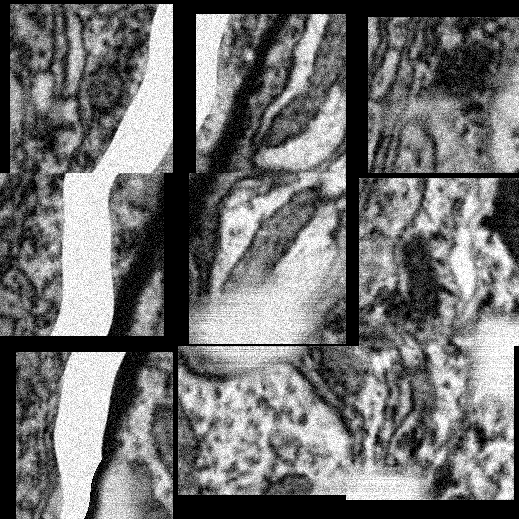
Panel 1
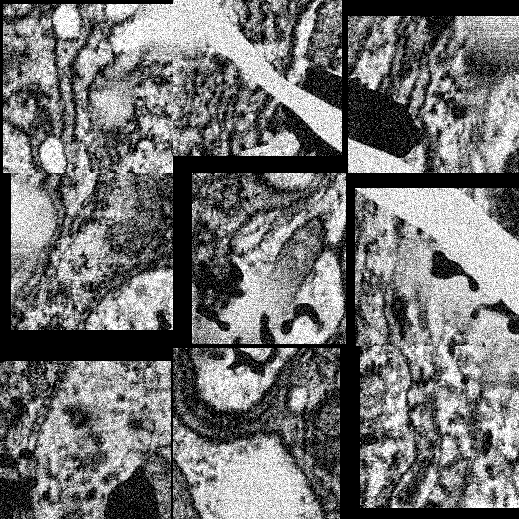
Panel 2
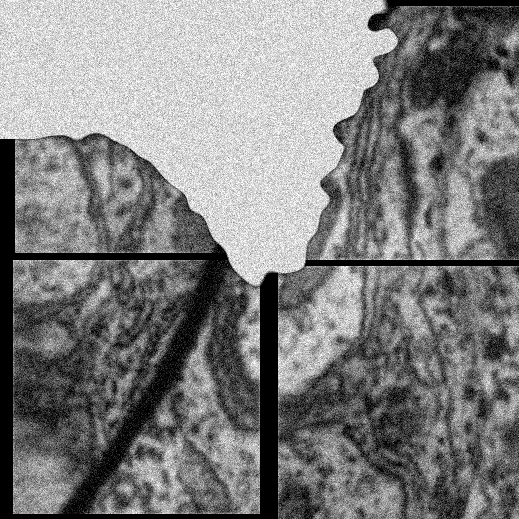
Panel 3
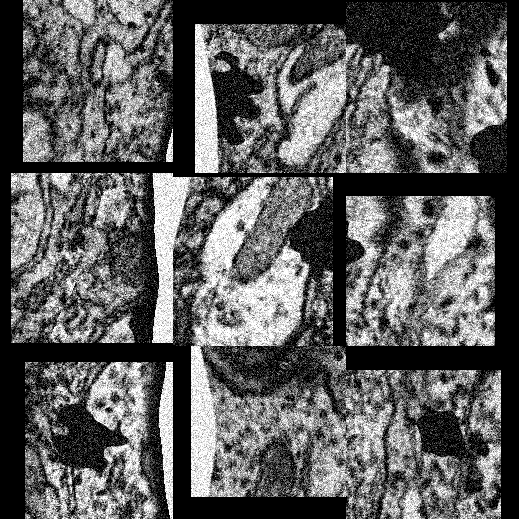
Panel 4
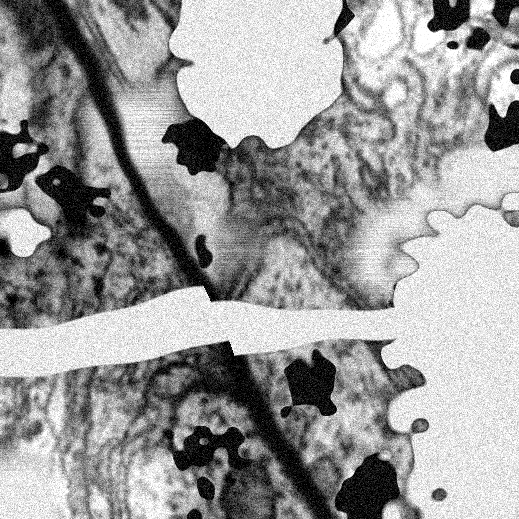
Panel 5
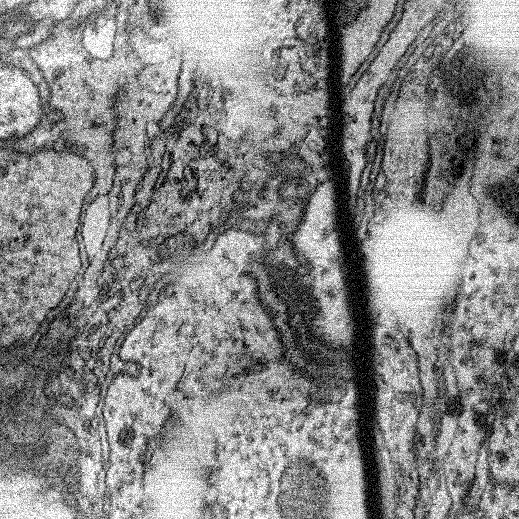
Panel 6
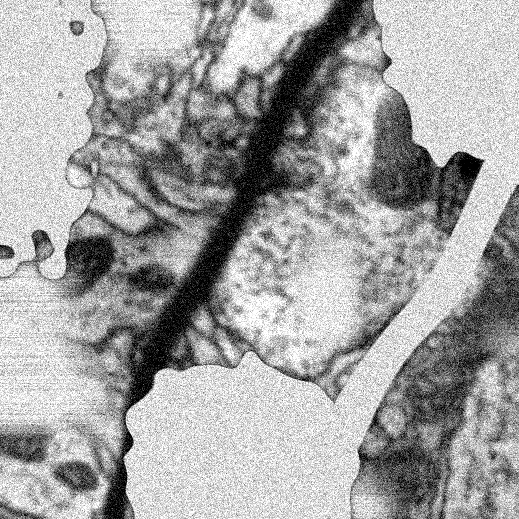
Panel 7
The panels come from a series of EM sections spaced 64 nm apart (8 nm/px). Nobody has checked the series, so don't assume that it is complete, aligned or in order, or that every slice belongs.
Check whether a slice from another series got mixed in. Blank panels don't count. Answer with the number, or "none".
7

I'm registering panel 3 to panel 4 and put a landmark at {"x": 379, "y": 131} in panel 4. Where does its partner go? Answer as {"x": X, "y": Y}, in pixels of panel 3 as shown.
{"x": 400, "y": 133}

